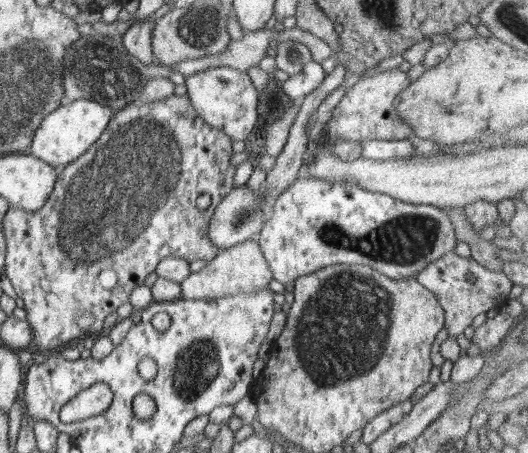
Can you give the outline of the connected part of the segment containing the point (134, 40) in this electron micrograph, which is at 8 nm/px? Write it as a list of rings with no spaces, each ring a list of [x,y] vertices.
[[[152,20],[134,22],[123,37],[124,48],[144,64],[149,65],[154,58],[152,50],[152,31],[155,22]]]

